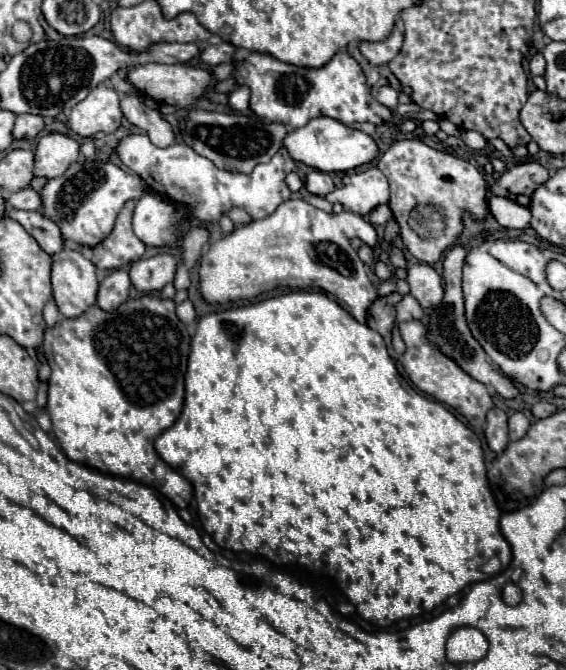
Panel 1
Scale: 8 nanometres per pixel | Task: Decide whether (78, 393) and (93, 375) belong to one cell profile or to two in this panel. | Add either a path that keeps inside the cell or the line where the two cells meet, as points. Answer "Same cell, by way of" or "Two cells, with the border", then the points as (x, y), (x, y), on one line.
Same cell, by way of (77, 384)

